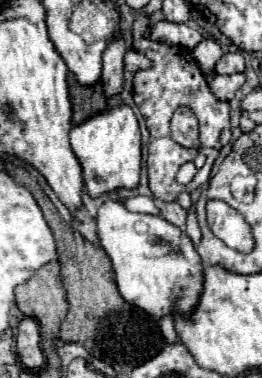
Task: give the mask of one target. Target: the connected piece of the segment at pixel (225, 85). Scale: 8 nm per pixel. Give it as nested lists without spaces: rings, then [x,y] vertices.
[[[220,78],[218,82],[210,82],[210,90],[220,100],[232,100],[234,92],[244,84],[246,78]]]

